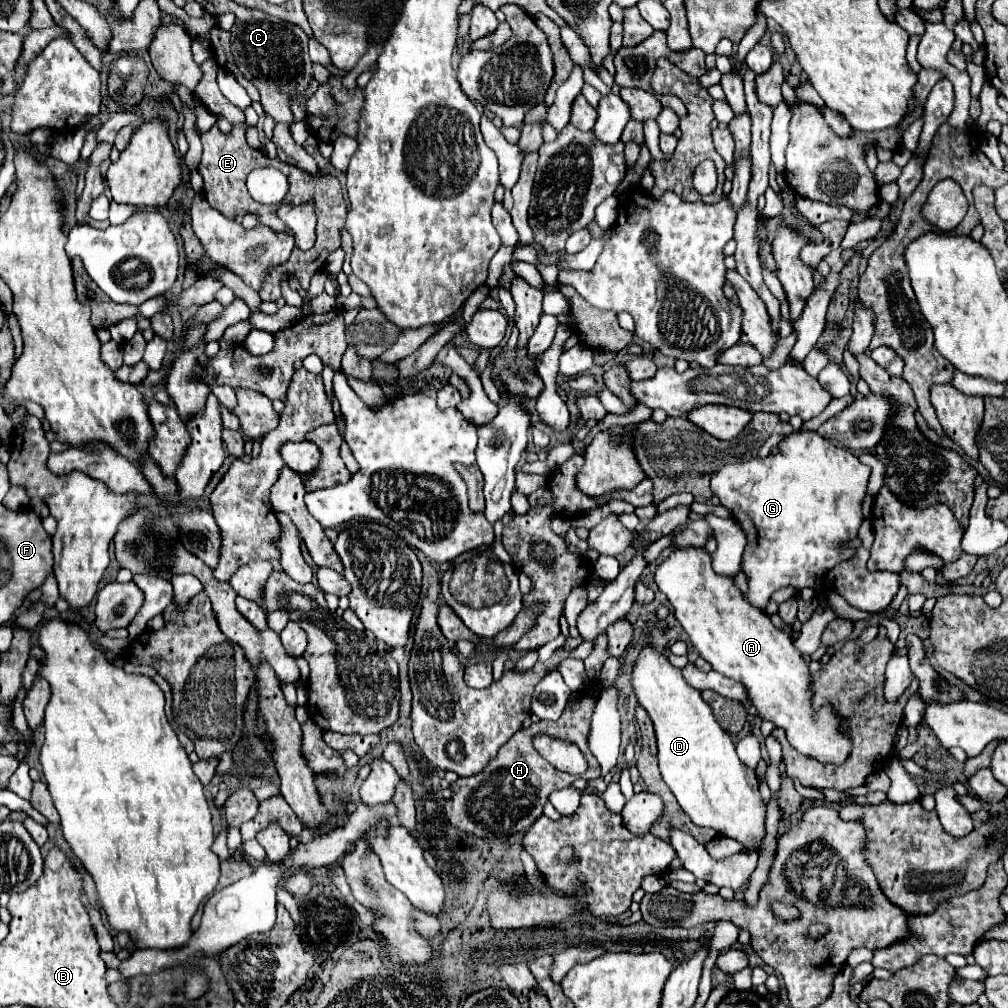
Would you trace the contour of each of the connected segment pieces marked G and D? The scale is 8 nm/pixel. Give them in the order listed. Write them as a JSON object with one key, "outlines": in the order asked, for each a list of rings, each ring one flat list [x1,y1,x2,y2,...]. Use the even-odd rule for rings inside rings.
{"outlines":[[[794,430,790,435,786,436,785,440,780,442,778,445,779,452,777,454,770,454,768,458,764,460,756,460,756,462,744,462,744,464,730,464,730,466,722,466,714,476,712,476,712,492,720,498,720,504,726,506,734,520,742,526,742,530,746,532,748,536,748,544,746,544,746,550,744,550,744,556,742,556,742,570,748,574,750,578,750,590,748,590,748,600,752,606,756,608,762,608,762,611,765,612,766,605,768,604,768,598,782,586,798,586,798,588,804,588,804,586,810,586,814,590,818,590,818,594,824,590,822,586,822,576,838,562,842,560,848,560,852,558,854,550,838,550,838,544,844,544,852,538,856,538,858,534,858,528,862,524,862,512,860,512,860,506,862,506,862,500,864,500,864,494,866,494,866,484,868,484,868,478,870,478,870,472,872,468,862,464,850,450,846,448,838,448,834,446,830,440,822,438,818,432,812,432,812,430]],[[646,644,644,650,638,654,638,658,634,660,632,686,634,686,638,706,642,706,648,712,650,720,654,722,660,772,664,782,676,796,680,808,690,816,690,820,696,826,712,828,722,836,734,838,742,842,746,850,758,850,760,840,764,836,764,812,766,812,766,806,762,804,762,798,758,792,758,778,754,770,748,768,738,758,732,738,714,720,712,708,708,706,708,702,704,702,700,690,688,686,688,682,682,676,682,670,672,666,670,660,664,656,664,652,654,650,652,644]]]}

